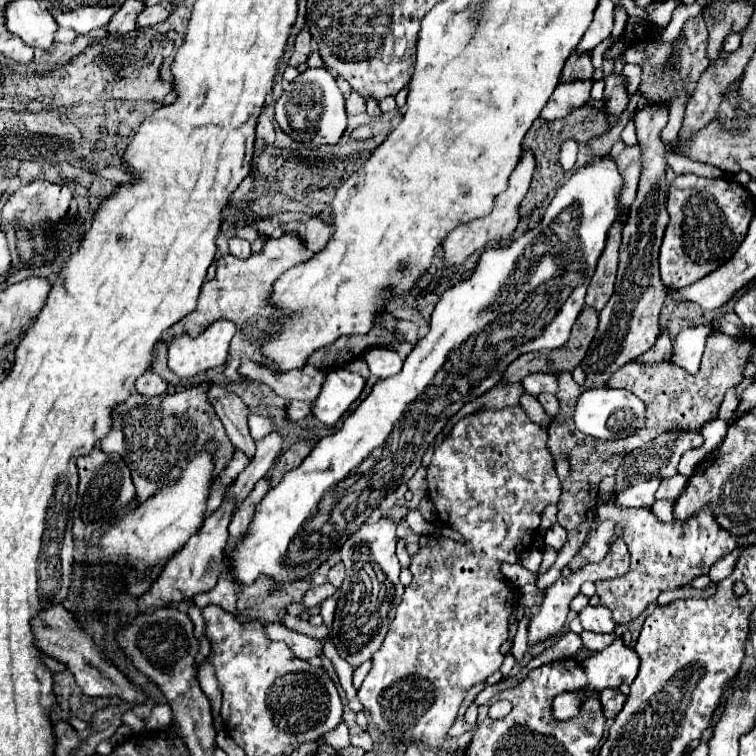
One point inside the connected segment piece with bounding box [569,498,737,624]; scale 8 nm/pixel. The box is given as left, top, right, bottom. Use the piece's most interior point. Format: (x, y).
(664, 555)

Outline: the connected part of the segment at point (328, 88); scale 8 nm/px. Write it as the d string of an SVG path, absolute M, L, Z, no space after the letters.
M307 68L301 72L291 92L283 92L275 102L275 120L277 124L295 140L311 144L337 144L347 128L345 100L341 90L335 84L335 78L327 68Z

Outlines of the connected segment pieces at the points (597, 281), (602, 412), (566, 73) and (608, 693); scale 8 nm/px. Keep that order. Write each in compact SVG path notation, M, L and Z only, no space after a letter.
M617 218L615 226L611 226L611 234L607 238L605 252L599 258L595 274L589 282L585 306L593 306L595 310L601 310L607 304L607 300L611 298L611 292L613 292L613 286L615 286L619 244L621 244L621 230L619 230L619 218Z
M595 388L595 390L585 390L579 396L573 418L575 418L575 426L583 434L589 434L599 440L623 440L645 426L645 420L647 420L645 412L647 412L645 404L629 390Z
M575 50L565 62L565 68L561 72L561 82L579 80L579 78L591 78L593 72L595 72L595 68L591 64L591 52Z
M603 690L603 694L599 694L599 700L603 704L603 714L607 718L615 718L625 706L627 696L621 690Z

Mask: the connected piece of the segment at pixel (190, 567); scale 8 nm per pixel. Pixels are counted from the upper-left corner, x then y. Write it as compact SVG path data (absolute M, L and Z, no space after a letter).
M223 502L219 510L215 510L209 518L205 518L203 526L199 528L197 534L193 534L185 546L167 562L159 578L153 582L151 590L141 596L139 600L139 612L149 612L157 606L167 606L169 602L179 602L179 600L191 600L199 592L207 592L215 586L221 570L223 570L223 552L227 546L227 526L231 522L231 502Z

